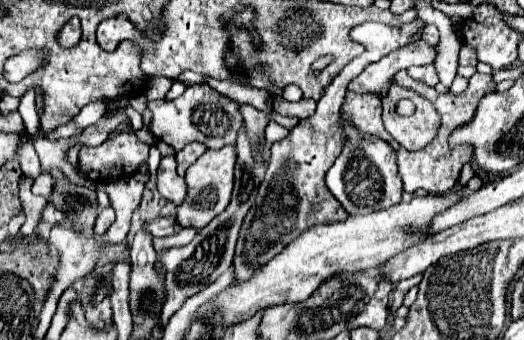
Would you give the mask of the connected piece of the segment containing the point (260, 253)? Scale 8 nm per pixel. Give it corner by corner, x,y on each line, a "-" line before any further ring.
416,19
402,27
388,27
382,23
360,23
350,31
350,37
362,43
366,47
366,53
350,61
330,81
330,85
324,89
320,101
317,102
317,108
312,117
302,119
294,129
290,129
288,137
272,143
270,147
270,161
268,161
266,177
260,183
256,205
248,211
238,243
236,243
236,255
232,261
236,283
252,279
254,273
262,265
266,265
272,257
276,257
288,243
292,243
304,231
316,225
330,225
330,223
348,219
346,209
324,187
326,185
324,173
332,167
346,139
346,133
342,131
342,125
340,125
340,107
344,103
346,87
350,79
354,79
368,63
386,57
398,47
418,41
422,29
424,29
424,23

